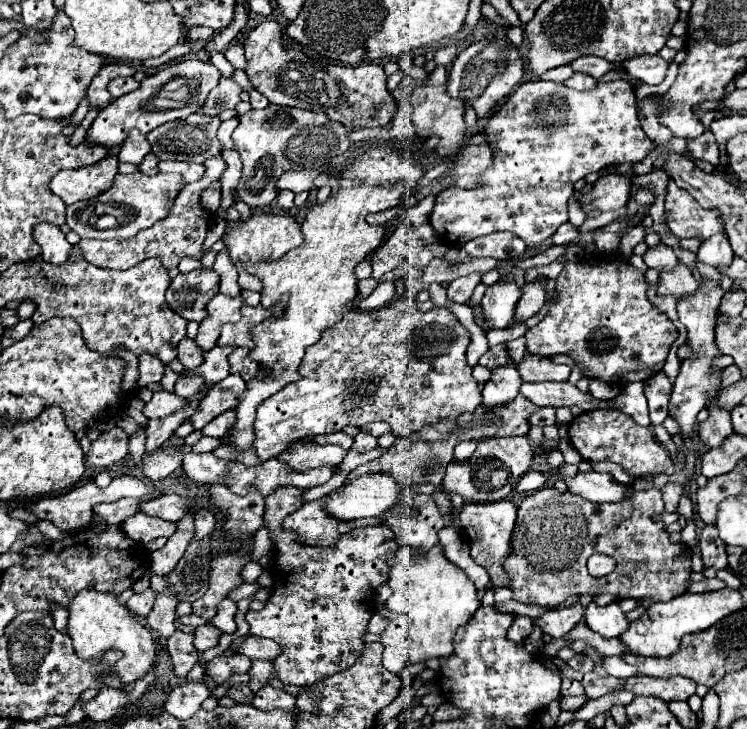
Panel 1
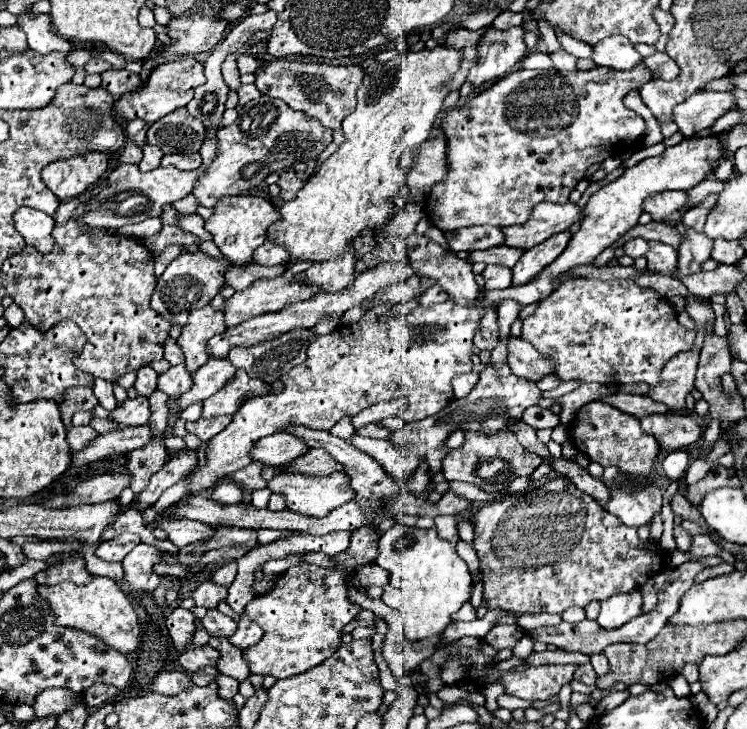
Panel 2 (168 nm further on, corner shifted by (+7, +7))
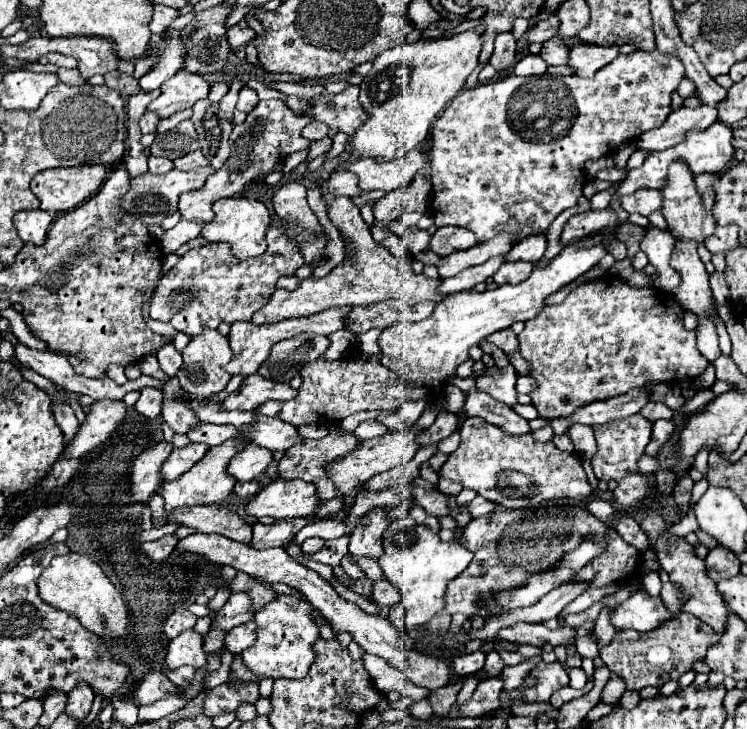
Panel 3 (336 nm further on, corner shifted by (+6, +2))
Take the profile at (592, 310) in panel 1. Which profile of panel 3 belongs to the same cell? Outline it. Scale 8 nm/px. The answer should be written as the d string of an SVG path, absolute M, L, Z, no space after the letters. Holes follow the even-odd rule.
M599 278L575 288L561 304L545 306L537 318L525 322L525 330L519 334L519 350L531 362L533 378L539 388L531 392L533 404L541 418L565 418L573 410L587 402L601 398L613 398L629 392L631 388L643 388L651 380L679 382L695 380L705 368L707 358L695 346L695 334L683 328L683 310L669 296L659 296L655 288L631 288L617 278Z

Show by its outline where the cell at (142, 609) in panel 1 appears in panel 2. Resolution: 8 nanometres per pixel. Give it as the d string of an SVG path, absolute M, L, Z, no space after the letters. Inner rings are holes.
M136 545L122 561L124 565L124 579L136 591L152 591L160 583L160 575L154 575L154 565L160 563L162 551L150 545Z

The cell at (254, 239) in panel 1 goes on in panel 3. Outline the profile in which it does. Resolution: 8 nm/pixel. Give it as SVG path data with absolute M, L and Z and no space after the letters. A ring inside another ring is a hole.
M223 198L213 204L213 212L215 218L203 228L203 238L207 242L227 242L233 250L233 256L239 260L255 258L267 248L265 232L271 226L271 218L265 204L253 198Z

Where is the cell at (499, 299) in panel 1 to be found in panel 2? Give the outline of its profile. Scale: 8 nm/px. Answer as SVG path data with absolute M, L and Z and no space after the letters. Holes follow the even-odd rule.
M488 265L482 275L486 279L484 289L506 289L512 285L512 269L506 265Z

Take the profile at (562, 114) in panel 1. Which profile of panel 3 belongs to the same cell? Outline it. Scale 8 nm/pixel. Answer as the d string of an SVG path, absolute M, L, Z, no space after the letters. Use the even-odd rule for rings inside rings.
M637 50L613 60L593 78L575 78L561 74L515 76L509 74L497 82L481 84L459 92L449 108L433 126L431 140L431 184L433 184L433 220L435 226L463 226L477 234L479 242L499 232L527 236L533 226L545 232L547 226L567 208L575 206L583 194L585 162L611 154L611 146L635 142L643 132L659 128L671 112L671 94L685 76L683 64L675 56ZM489 138L499 138L491 148Z

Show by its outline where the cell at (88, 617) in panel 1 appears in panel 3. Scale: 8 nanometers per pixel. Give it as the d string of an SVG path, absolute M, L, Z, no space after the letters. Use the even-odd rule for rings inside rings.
M69 552L65 556L55 556L39 578L39 596L43 602L55 606L57 610L73 614L87 630L103 636L105 642L123 638L127 634L129 618L119 590L109 582L105 572L83 554Z

